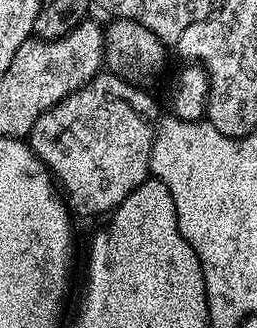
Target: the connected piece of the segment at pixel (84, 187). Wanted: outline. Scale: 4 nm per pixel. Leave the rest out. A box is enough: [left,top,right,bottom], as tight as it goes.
[27,72,158,215]

